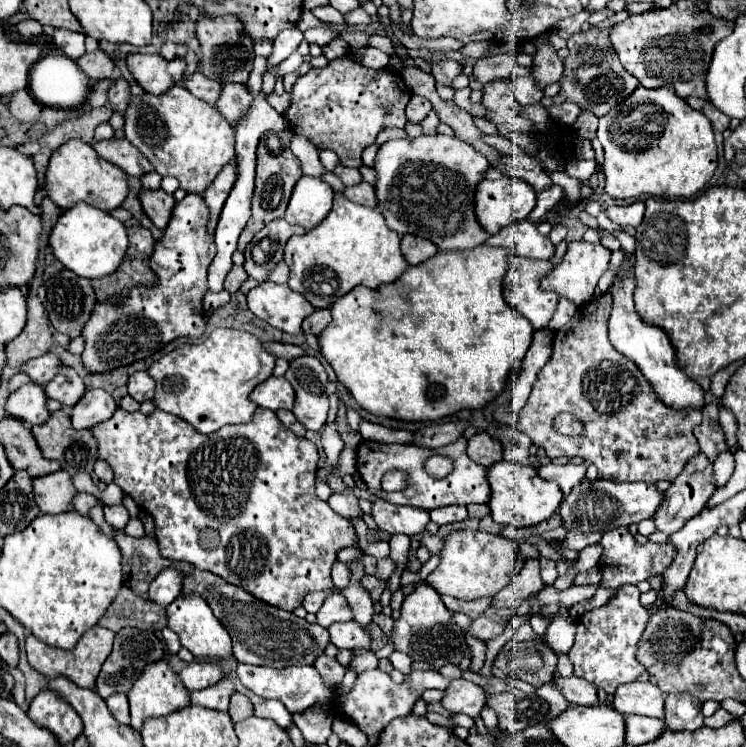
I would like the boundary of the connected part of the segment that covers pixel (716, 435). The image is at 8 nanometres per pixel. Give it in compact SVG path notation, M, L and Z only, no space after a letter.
M716 403L704 405L702 415L704 415L704 419L694 429L694 435L696 435L698 443L700 443L702 453L706 453L706 457L710 457L710 461L714 461L720 451L728 451L724 431L722 431L722 427L718 423L718 405Z

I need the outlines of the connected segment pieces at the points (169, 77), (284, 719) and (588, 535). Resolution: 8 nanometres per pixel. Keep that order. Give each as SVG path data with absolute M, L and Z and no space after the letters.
M142 53L128 55L126 63L128 63L128 69L134 75L134 79L148 93L154 93L154 95L176 85L184 77L184 69L186 69L184 59L180 59L180 57L166 61L160 55L142 55Z
M264 701L254 707L254 715L258 717L268 717L274 719L282 729L286 729L292 723L292 715L280 701Z
M582 481L572 489L572 493L562 501L560 515L564 519L564 527L568 535L564 537L564 545L582 551L586 545L598 543L598 537L606 533L606 529L616 529L630 523L640 523L642 519L652 519L662 505L664 493L658 491L654 483L614 483L614 481Z

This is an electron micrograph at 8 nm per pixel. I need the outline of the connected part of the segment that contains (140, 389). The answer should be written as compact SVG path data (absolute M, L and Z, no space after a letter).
M138 371L138 373L130 375L130 379L128 379L128 395L132 399L136 399L138 403L152 399L154 397L154 387L156 385L146 371Z

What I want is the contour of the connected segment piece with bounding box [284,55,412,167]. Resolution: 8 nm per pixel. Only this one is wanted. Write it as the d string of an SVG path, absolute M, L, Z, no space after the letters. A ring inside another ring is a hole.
M352 55L338 57L324 69L310 69L294 83L290 95L292 103L284 117L294 133L308 137L318 149L332 149L346 167L362 165L362 149L372 145L378 131L382 131L386 125L406 125L404 107L412 97L398 73L390 69L364 67L362 63L354 61ZM396 93L400 93L400 97ZM396 101L402 101L400 121L388 119L388 113L392 113L398 105Z

